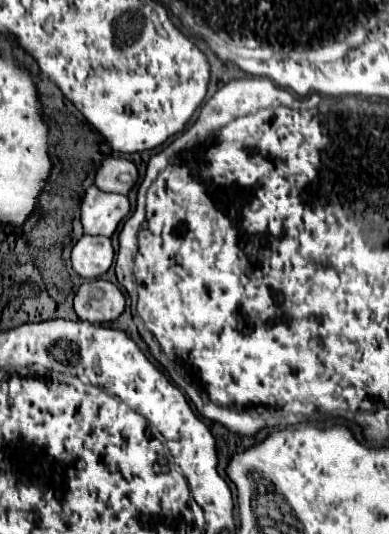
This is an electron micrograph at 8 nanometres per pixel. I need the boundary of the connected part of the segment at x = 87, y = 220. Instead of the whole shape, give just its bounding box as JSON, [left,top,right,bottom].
[80,185,130,237]

